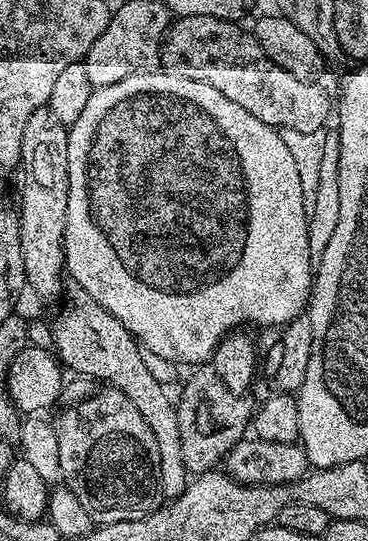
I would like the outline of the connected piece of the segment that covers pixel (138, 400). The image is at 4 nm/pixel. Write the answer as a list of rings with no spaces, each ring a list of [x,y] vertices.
[[[78,287],[72,290],[71,298],[60,307],[59,314],[51,325],[51,337],[55,340],[53,349],[58,360],[68,370],[71,368],[75,373],[107,381],[103,383],[124,393],[135,404],[157,439],[159,488],[162,496],[167,499],[179,497],[188,483],[189,474],[182,463],[181,430],[176,402],[167,394],[168,390],[164,385],[153,379],[143,358],[144,350],[135,336],[109,311],[102,309],[89,294]]]

